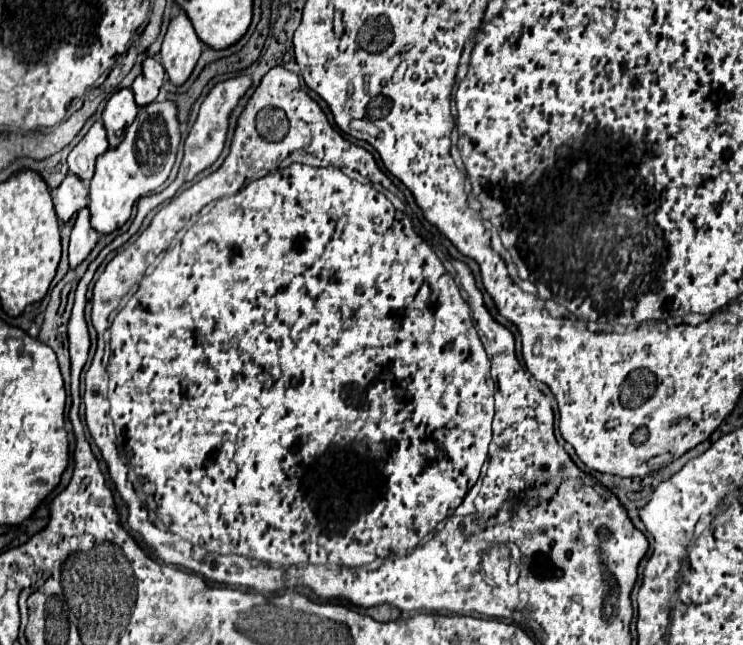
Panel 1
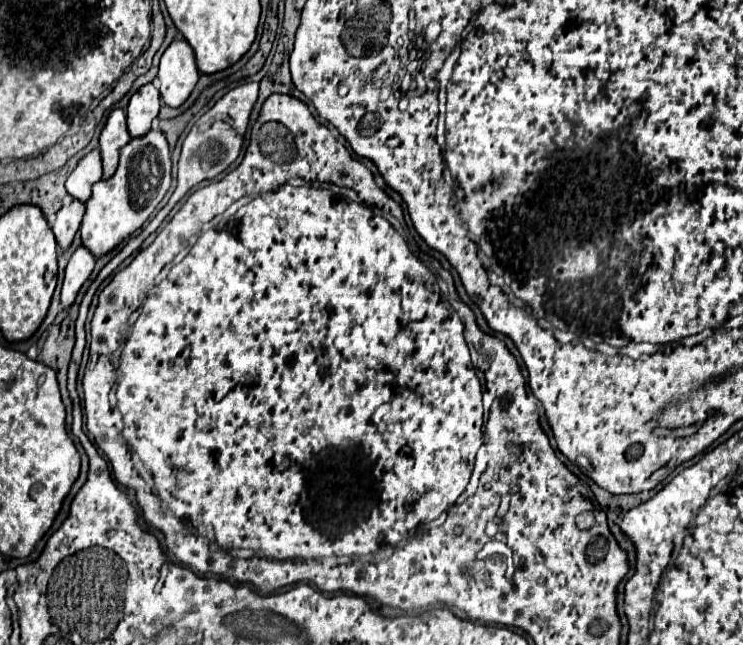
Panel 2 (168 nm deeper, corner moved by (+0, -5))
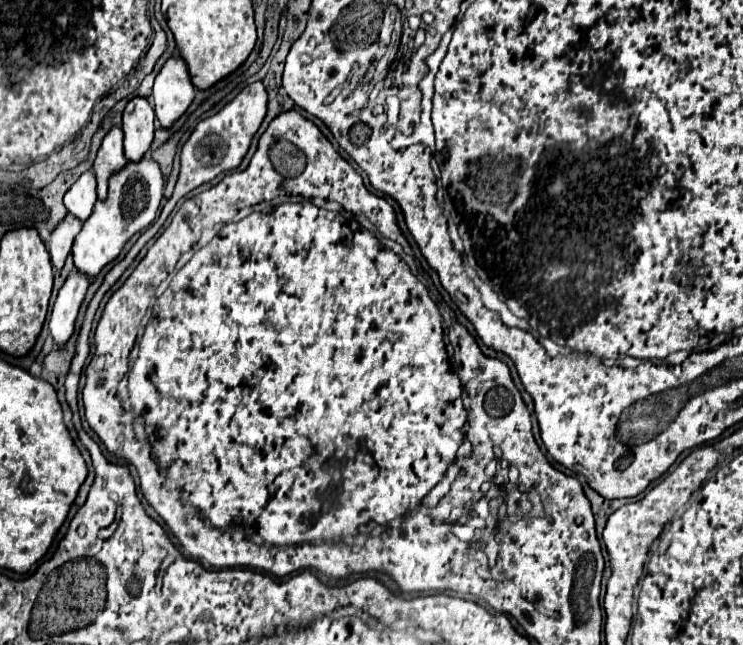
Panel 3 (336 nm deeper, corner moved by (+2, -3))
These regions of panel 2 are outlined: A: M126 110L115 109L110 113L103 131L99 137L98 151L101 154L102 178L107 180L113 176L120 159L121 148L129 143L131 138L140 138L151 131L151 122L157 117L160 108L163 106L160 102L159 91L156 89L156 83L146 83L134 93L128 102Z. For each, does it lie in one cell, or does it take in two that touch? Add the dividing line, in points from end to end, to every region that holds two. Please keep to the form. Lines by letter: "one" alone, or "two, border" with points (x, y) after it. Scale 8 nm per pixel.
A: two, border (125, 110), (126, 129), (131, 137)

